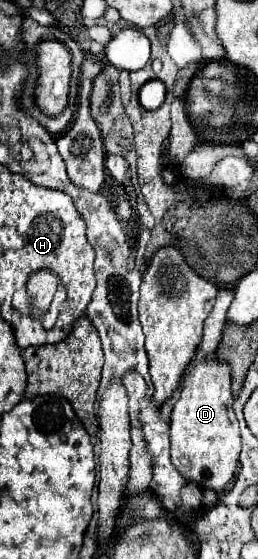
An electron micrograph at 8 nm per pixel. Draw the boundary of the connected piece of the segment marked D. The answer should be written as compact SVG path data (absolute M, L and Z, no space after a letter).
M207 359L205 363L197 363L185 375L181 397L173 407L171 413L171 463L175 469L189 481L195 481L203 489L223 491L227 483L235 477L239 453L241 453L241 439L237 419L233 417L233 395L231 395L231 371L229 365L219 363L217 359Z

